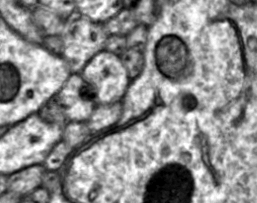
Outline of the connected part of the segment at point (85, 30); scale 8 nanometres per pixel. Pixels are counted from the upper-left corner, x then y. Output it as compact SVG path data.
M73 16L65 20L59 36L63 42L62 57L68 62L72 73L81 73L91 58L105 49L109 34L103 23Z

